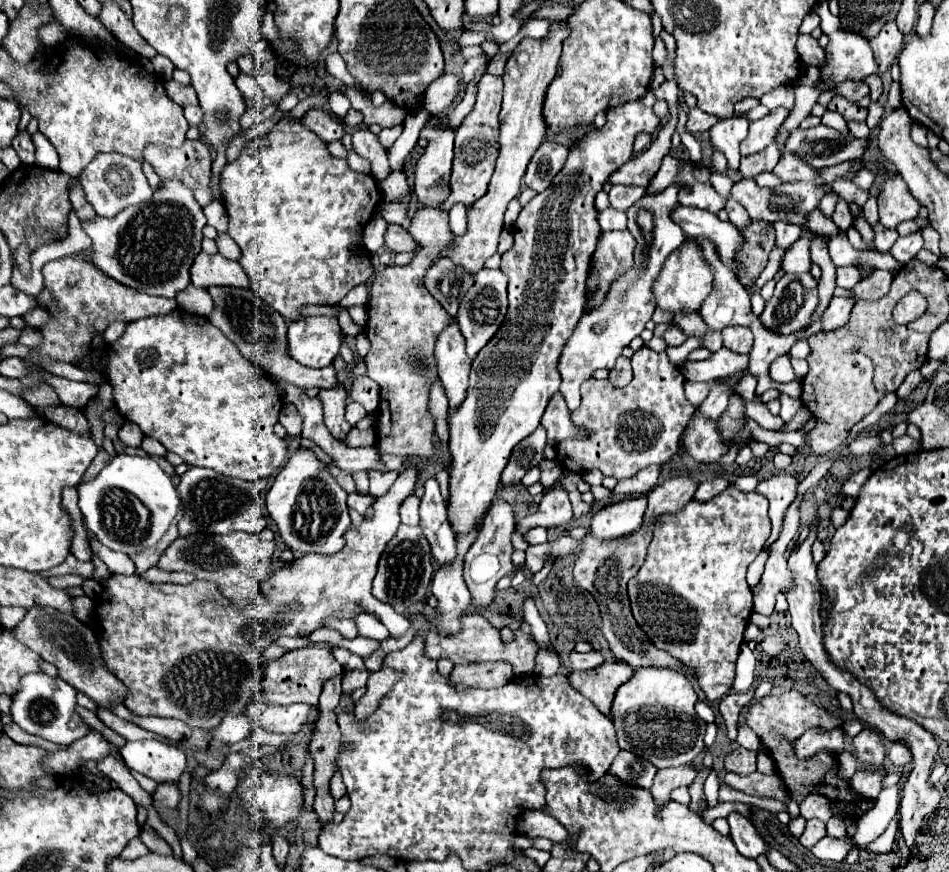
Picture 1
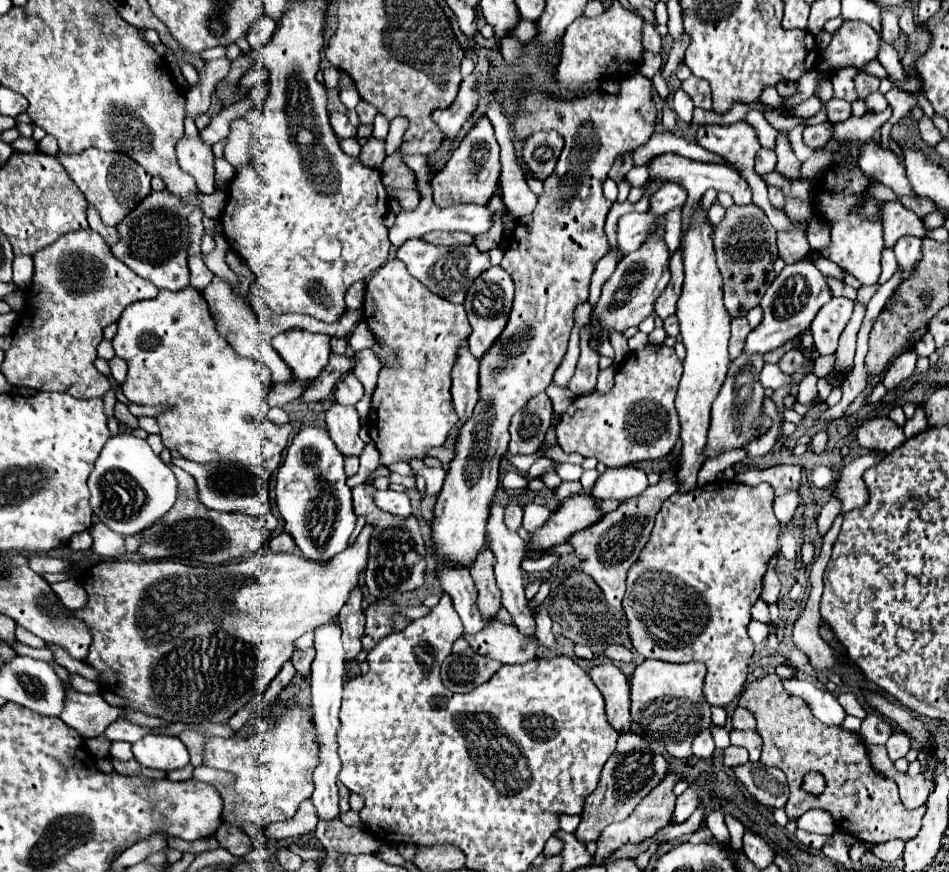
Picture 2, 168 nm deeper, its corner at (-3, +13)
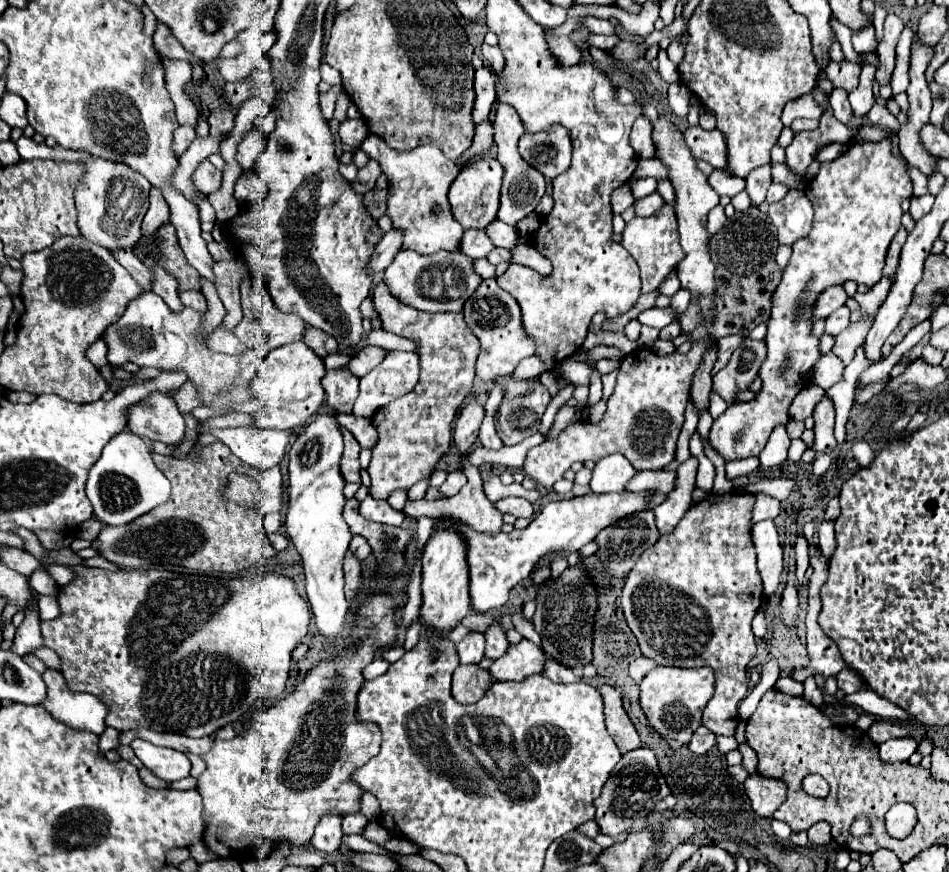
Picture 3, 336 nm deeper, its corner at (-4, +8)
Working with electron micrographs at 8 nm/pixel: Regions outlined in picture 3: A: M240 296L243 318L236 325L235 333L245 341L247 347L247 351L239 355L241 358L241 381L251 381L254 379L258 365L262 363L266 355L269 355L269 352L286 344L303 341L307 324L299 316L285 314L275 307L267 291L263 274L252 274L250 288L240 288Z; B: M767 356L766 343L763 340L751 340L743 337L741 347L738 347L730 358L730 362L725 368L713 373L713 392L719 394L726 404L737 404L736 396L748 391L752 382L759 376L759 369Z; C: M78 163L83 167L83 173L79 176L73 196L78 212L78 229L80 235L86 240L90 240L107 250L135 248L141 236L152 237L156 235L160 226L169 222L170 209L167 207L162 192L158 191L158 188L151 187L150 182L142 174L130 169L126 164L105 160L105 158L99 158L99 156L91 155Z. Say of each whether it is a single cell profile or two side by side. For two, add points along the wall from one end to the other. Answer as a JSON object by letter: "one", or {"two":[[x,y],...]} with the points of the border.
{"A":"one","B":"one","C":{"two":[[151,187],[148,192],[148,206],[140,225],[140,232],[143,235]]}}

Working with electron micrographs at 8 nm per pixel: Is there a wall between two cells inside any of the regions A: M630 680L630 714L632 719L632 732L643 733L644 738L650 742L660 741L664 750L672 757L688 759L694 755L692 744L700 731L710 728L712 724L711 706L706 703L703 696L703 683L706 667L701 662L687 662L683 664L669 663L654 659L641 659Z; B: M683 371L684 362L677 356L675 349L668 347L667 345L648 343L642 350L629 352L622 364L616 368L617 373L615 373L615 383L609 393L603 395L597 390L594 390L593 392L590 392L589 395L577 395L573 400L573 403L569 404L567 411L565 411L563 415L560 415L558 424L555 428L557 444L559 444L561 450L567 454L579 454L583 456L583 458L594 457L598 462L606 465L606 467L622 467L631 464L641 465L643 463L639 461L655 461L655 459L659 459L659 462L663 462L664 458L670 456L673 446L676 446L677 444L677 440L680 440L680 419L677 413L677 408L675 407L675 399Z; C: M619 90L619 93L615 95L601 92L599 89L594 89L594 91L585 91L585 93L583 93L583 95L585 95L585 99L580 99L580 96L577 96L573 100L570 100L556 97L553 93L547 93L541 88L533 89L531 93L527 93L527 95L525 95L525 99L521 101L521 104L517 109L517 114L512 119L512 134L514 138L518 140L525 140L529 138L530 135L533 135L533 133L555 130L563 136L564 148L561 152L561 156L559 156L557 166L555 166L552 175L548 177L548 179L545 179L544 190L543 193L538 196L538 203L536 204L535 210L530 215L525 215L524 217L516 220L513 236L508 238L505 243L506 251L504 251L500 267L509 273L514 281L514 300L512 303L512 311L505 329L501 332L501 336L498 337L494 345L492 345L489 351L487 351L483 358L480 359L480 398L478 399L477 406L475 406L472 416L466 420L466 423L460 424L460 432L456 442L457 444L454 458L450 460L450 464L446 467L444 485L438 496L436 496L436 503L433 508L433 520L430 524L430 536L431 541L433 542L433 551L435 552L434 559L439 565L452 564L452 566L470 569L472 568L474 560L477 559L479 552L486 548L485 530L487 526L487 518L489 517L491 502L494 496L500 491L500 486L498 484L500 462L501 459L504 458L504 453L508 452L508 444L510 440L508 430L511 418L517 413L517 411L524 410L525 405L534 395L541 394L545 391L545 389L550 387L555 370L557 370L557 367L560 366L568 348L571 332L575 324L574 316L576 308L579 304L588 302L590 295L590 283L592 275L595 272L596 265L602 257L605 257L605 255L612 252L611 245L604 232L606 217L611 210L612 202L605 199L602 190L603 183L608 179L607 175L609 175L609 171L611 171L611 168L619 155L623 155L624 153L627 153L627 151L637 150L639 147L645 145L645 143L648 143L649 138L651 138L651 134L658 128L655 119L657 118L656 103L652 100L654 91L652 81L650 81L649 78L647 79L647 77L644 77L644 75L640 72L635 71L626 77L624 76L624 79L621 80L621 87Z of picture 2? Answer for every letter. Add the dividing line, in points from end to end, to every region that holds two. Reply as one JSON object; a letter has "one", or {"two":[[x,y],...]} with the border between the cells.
{"A":"one","B":"one","C":"one"}

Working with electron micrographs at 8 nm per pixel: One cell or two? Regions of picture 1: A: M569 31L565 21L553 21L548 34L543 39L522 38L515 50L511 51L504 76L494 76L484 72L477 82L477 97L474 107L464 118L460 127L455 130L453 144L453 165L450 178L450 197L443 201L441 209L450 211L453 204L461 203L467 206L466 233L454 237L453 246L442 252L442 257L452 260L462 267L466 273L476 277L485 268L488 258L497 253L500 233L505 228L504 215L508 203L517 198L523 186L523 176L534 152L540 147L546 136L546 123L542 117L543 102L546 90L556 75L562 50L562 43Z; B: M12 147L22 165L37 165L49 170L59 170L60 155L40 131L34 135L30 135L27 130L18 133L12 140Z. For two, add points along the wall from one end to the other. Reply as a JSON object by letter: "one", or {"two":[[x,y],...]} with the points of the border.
{"A":{"two":[[502,77],[503,92],[501,110],[498,116],[497,158],[486,190],[467,207]]},"B":{"two":[[32,135],[30,138],[35,148],[35,164]]}}

